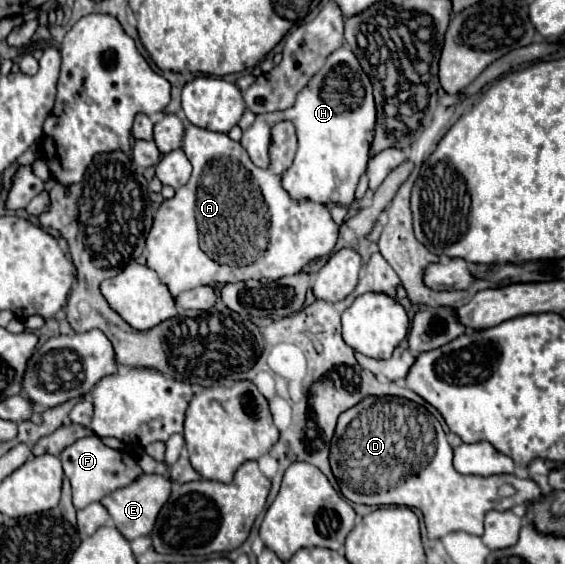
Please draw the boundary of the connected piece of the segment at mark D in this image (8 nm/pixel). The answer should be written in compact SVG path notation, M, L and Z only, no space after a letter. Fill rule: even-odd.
M394 395L384 397L366 397L358 405L346 409L338 417L338 425L330 443L330 467L340 485L342 495L352 503L364 505L406 505L420 509L426 521L428 537L440 539L452 531L466 531L472 535L482 535L482 521L486 511L510 509L520 503L530 503L540 497L540 487L530 479L520 479L516 475L492 475L476 477L462 475L452 467L452 447L446 441L442 425L430 413L416 411L410 417L410 401ZM500 485L512 485L516 493L512 497L500 497Z

